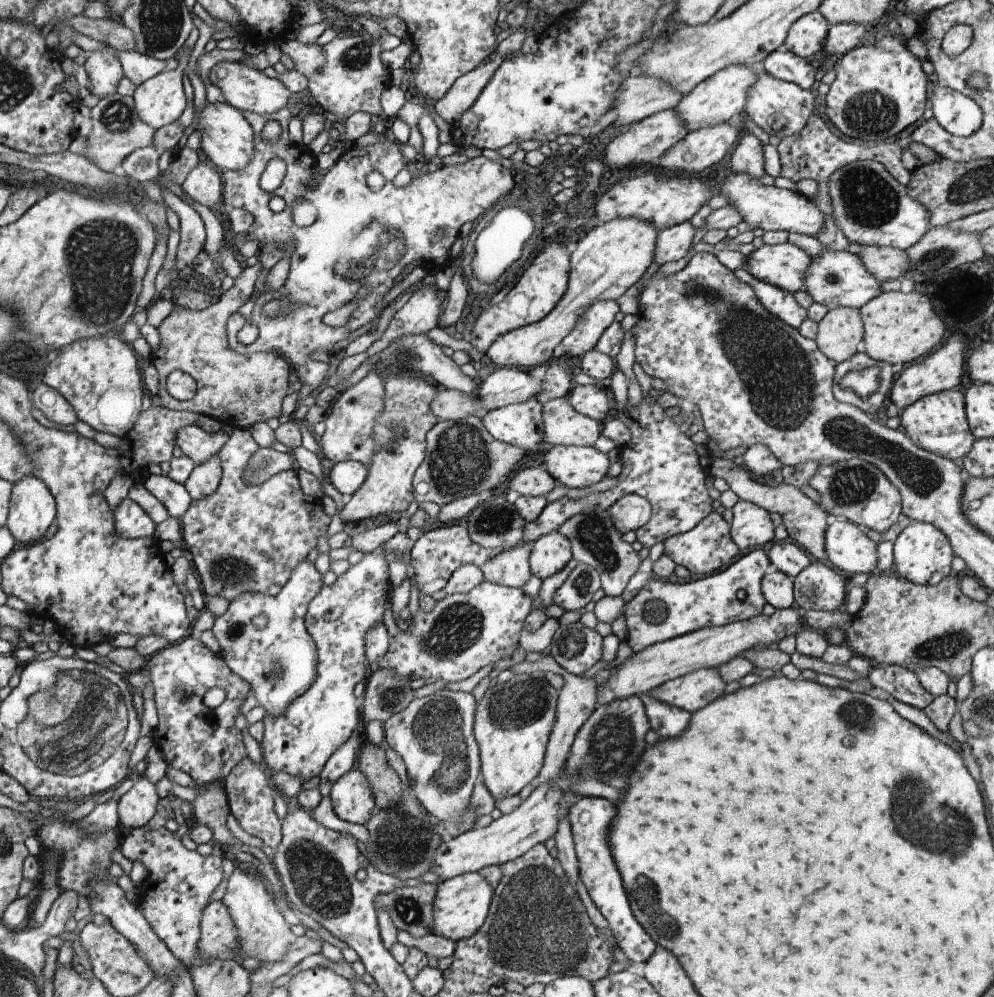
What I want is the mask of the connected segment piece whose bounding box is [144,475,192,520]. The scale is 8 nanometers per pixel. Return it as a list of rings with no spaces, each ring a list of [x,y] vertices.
[[[150,475],[144,485],[162,502],[171,516],[179,520],[192,502],[186,487],[175,483],[168,475]]]

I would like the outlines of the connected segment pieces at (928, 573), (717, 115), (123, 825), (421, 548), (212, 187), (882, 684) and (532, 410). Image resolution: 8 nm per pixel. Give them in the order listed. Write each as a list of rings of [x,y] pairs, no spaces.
[[[910,521],[893,542],[893,571],[919,585],[937,585],[952,569],[955,554],[949,538],[930,522]]]
[[[730,65],[719,70],[712,77],[706,78],[696,85],[689,93],[686,93],[682,101],[673,109],[688,126],[688,132],[697,131],[709,126],[716,126],[742,116],[745,112],[745,98],[747,90],[756,82],[762,74],[761,65]]]
[[[141,776],[117,804],[119,828],[129,831],[136,827],[144,827],[156,814],[156,806],[158,806],[156,788],[146,780],[146,776]]]
[[[452,524],[452,526],[442,526],[440,528],[430,530],[423,533],[422,536],[416,540],[411,550],[411,565],[415,570],[414,580],[416,580],[416,586],[418,586],[420,594],[426,593],[427,595],[431,596],[431,594],[434,594],[434,592],[438,592],[438,590],[445,588],[445,586],[448,584],[447,580],[451,577],[451,574],[454,573],[457,568],[460,568],[460,566],[472,563],[481,567],[485,562],[488,562],[492,557],[495,557],[502,551],[506,550],[502,550],[500,548],[487,549],[481,547],[475,542],[472,542],[472,539],[467,532],[467,527],[460,524]]]
[[[201,158],[202,162],[189,172],[181,187],[194,202],[212,209],[223,198],[223,182],[220,182],[218,168],[208,159]]]
[[[902,665],[875,666],[875,668],[871,670],[868,678],[875,687],[886,690],[886,692],[889,692],[896,700],[919,709],[924,709],[934,698],[934,696],[921,685],[921,682],[914,672]]]
[[[530,399],[487,411],[482,421],[496,440],[534,453],[545,442],[542,410],[540,401]]]

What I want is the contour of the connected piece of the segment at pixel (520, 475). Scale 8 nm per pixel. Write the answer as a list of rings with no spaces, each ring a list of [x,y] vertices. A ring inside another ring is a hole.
[[[544,468],[521,469],[511,480],[509,490],[516,490],[522,496],[547,495],[554,488],[556,479]]]

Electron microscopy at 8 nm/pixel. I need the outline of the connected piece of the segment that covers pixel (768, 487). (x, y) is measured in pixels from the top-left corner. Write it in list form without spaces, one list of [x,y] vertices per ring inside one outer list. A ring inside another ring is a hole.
[[[721,457],[713,459],[711,471],[714,478],[724,478],[729,488],[740,499],[753,502],[769,513],[778,512],[782,516],[783,524],[789,534],[788,539],[810,552],[818,561],[826,560],[825,532],[832,517],[816,501],[804,495],[798,487],[784,481],[781,484],[775,484],[771,481],[756,479],[749,470],[743,470],[740,465],[735,466],[730,459]]]

